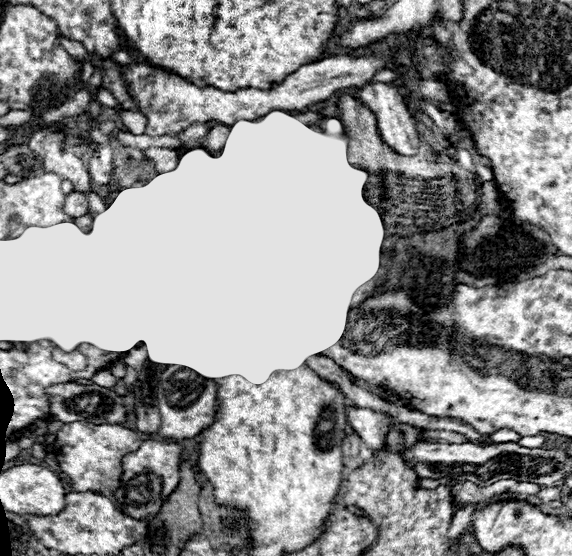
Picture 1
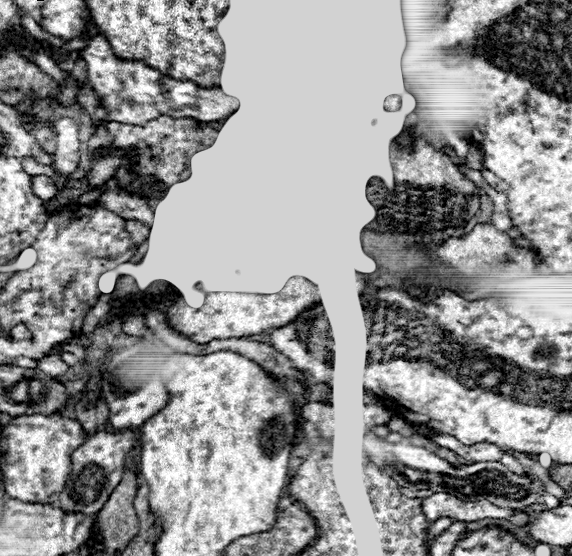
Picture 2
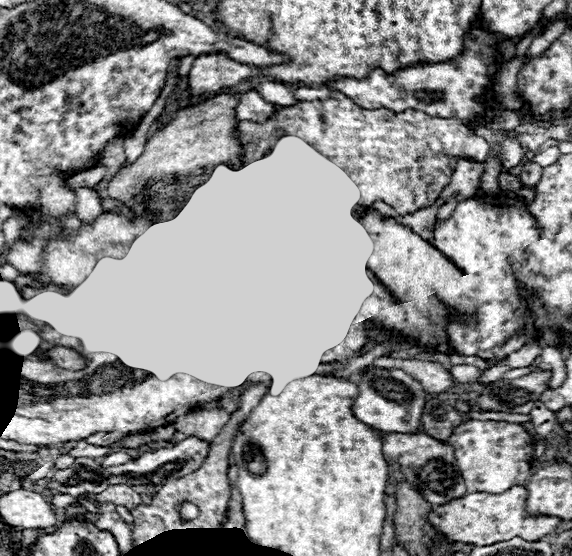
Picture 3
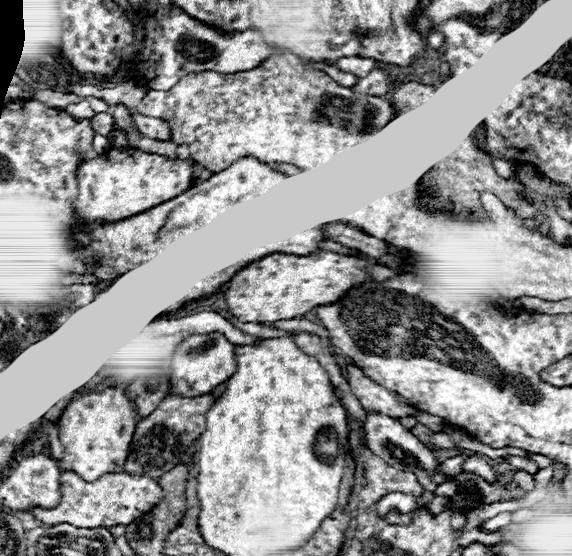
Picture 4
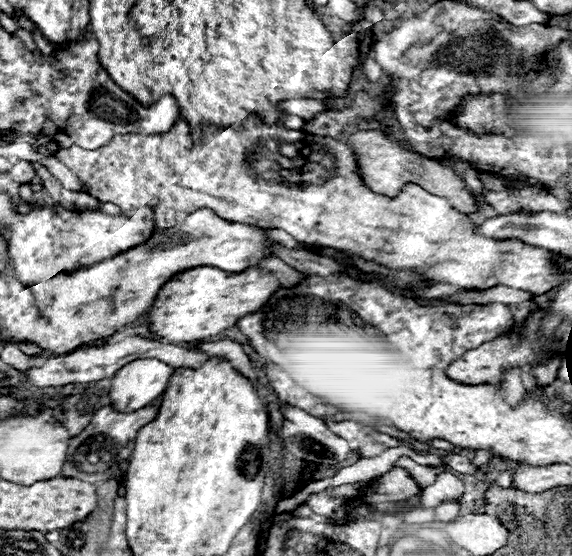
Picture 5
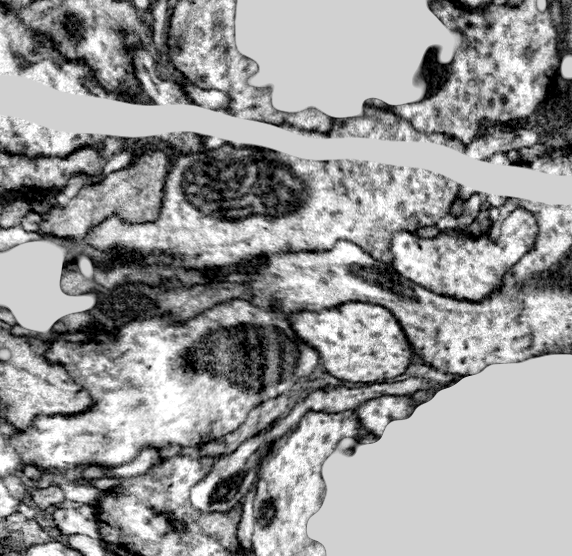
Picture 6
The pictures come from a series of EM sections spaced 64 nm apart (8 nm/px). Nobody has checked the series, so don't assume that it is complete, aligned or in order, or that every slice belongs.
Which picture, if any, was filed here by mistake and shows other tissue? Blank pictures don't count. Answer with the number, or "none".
none

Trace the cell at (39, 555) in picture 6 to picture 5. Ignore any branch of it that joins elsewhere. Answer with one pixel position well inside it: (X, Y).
(480, 535)

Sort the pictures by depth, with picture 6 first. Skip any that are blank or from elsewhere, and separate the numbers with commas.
6, 5, 4, 3, 2, 1

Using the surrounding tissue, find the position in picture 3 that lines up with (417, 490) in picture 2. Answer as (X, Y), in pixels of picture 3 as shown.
(146, 490)

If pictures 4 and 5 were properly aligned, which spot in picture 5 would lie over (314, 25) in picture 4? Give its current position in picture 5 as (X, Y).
(223, 81)

